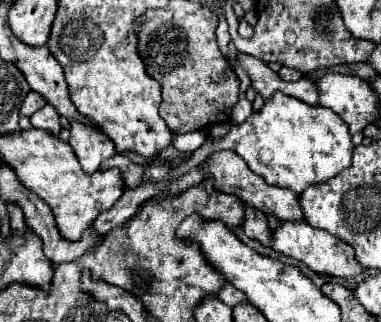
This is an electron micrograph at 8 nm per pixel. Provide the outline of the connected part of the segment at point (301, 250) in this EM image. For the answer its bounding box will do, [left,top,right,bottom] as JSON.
[271,220,363,278]

